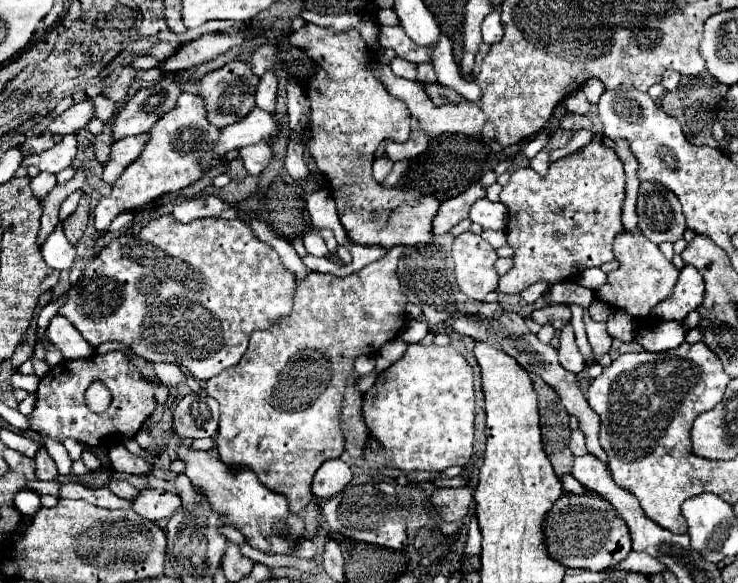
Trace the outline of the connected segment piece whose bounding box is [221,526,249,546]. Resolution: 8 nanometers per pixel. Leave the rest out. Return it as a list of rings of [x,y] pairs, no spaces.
[[[223,526],[221,528],[221,532],[225,534],[225,538],[227,540],[231,540],[231,542],[235,542],[235,544],[239,544],[239,546],[243,546],[243,544],[249,544],[249,540],[237,530],[237,528],[233,528],[233,526]]]

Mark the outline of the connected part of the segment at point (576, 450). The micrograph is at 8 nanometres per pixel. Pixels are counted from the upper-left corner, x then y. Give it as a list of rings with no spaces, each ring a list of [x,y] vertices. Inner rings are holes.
[[[573,430],[571,432],[571,454],[573,456],[581,456],[585,454],[587,448],[585,448],[585,440],[583,440],[583,434],[579,430]]]

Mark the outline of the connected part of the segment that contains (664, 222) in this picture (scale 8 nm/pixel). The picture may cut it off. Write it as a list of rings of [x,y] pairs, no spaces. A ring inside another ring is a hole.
[[[641,182],[637,198],[639,230],[655,244],[677,242],[685,232],[685,216],[673,192],[661,184]]]

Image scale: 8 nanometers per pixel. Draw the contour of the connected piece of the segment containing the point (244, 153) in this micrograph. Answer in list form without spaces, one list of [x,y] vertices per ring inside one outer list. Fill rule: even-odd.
[[[261,142],[261,144],[253,144],[249,148],[241,148],[239,158],[243,160],[243,164],[251,176],[259,176],[273,162],[273,150],[269,148],[269,144]]]

